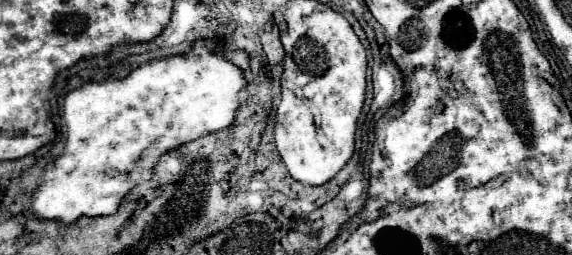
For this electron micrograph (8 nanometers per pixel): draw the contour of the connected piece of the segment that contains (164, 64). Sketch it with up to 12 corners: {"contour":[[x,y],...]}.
{"contour":[[212,41],[68,93],[32,211],[112,215],[162,153],[232,125]]}

